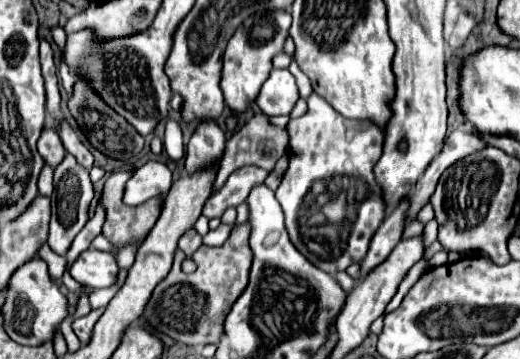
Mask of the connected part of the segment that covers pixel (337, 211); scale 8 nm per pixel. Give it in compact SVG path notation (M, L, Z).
M311 93L307 103L309 111L287 123L289 169L277 189L277 201L283 207L285 227L297 251L301 251L315 267L335 275L337 271L343 271L351 263L359 263L363 259L373 233L383 221L385 209L381 189L373 177L373 165L379 161L383 149L383 131L373 121L351 121L343 117L317 93Z

